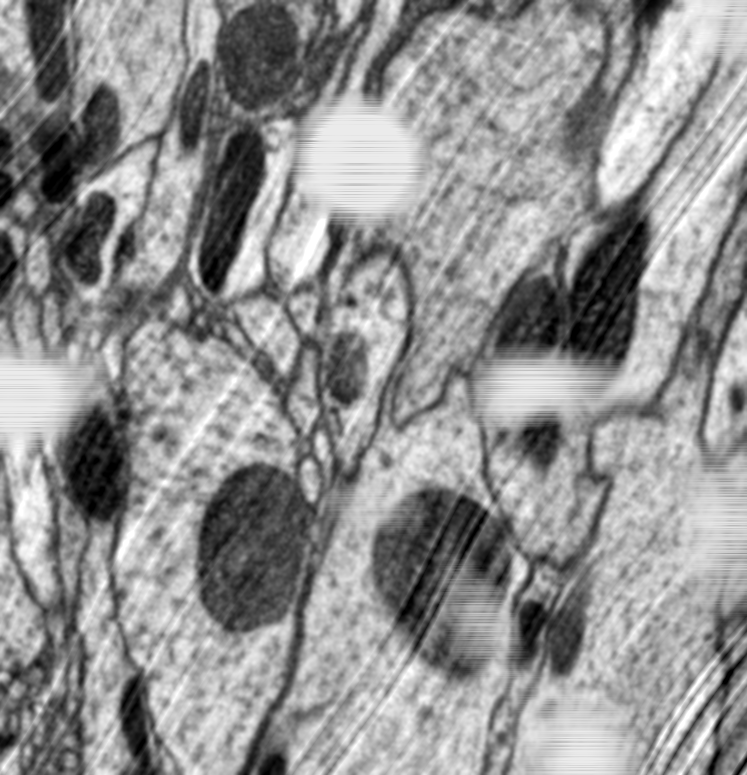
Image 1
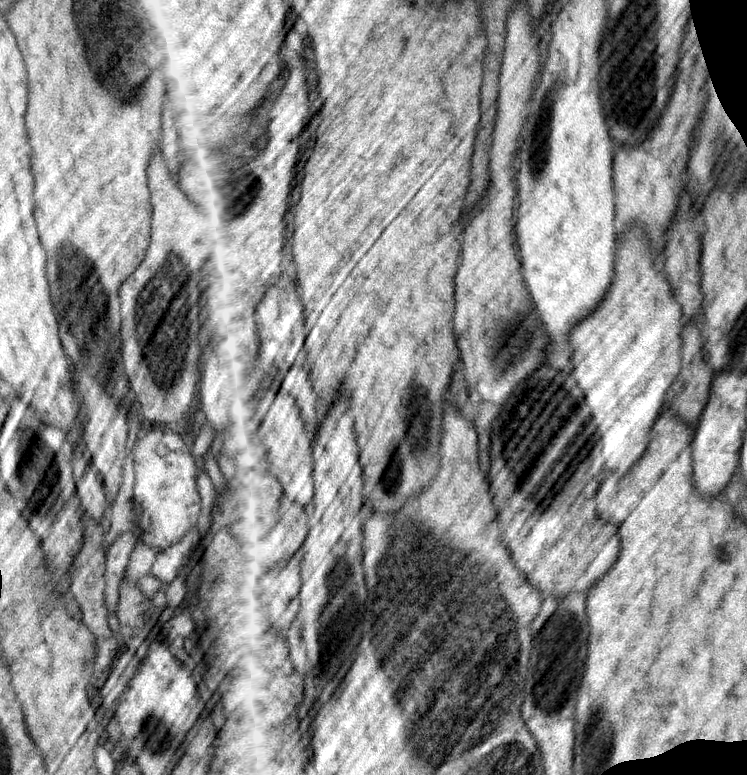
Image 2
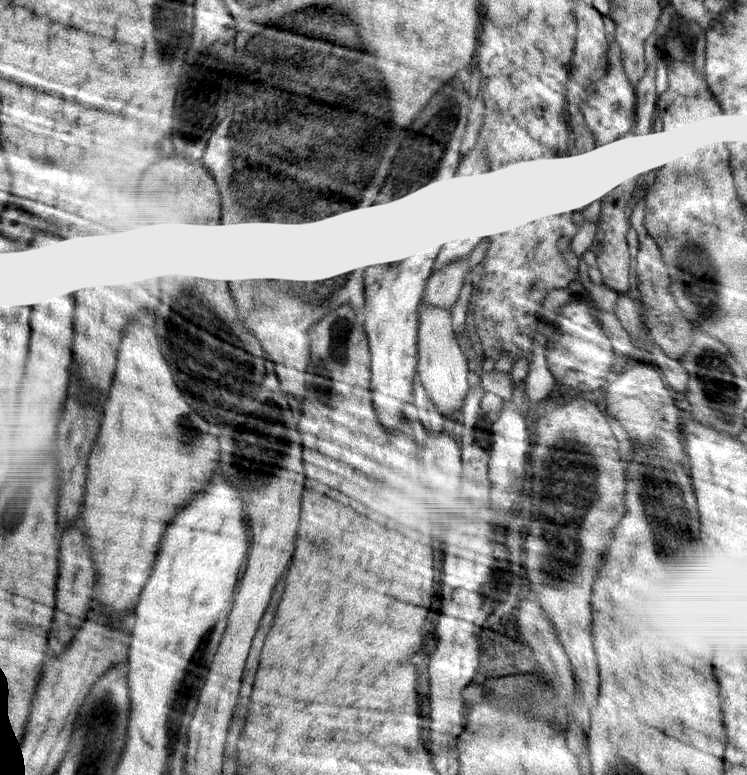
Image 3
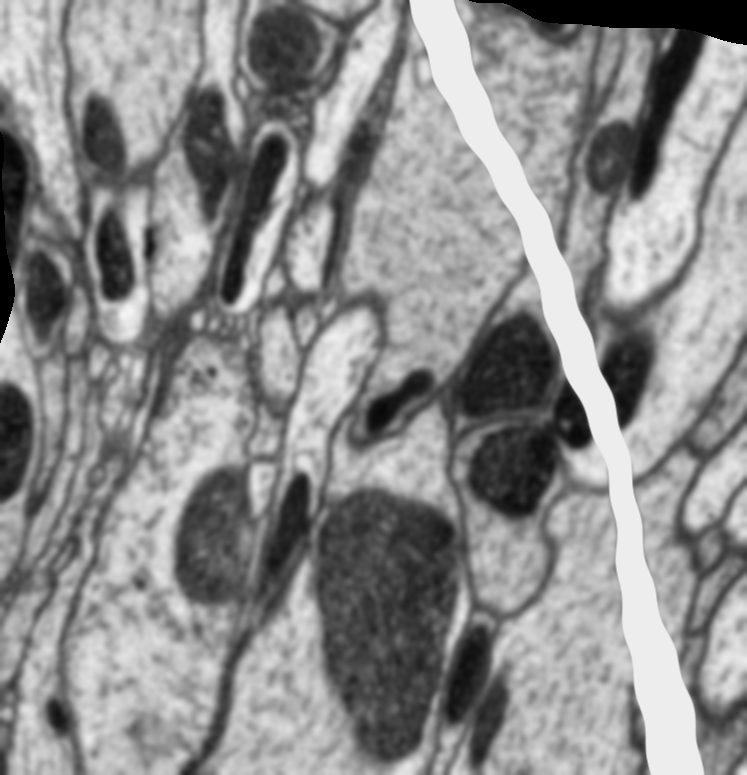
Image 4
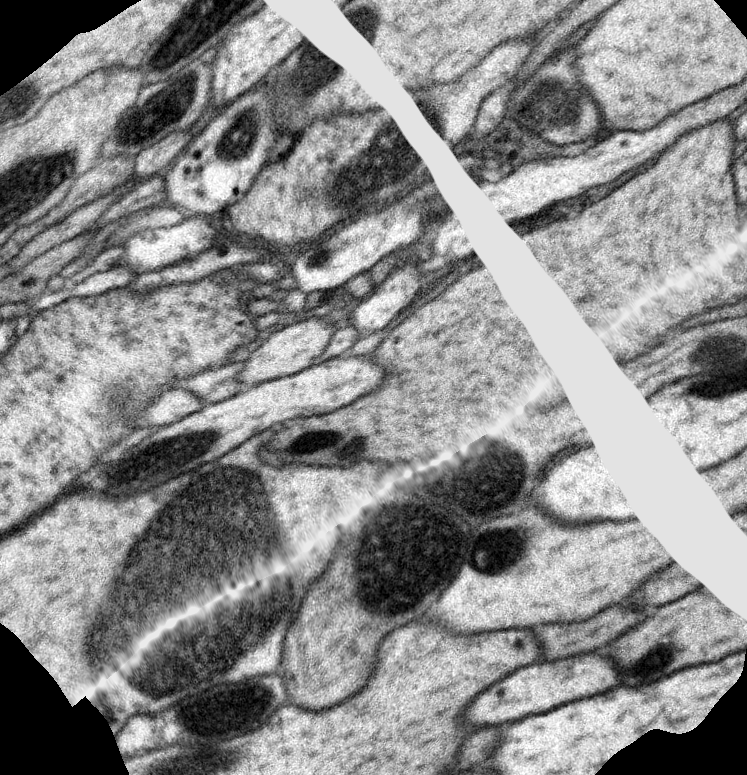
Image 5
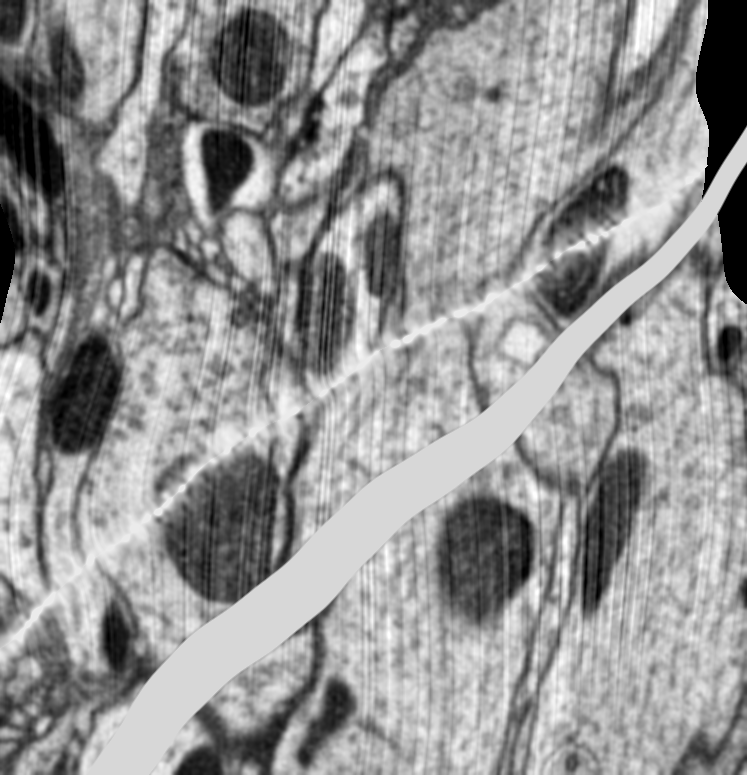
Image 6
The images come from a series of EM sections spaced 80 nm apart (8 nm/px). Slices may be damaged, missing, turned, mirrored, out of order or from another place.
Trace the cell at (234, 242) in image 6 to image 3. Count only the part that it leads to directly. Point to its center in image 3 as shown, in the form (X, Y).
(440, 369)

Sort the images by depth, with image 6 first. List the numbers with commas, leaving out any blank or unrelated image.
6, 1, 4, 5, 3, 2

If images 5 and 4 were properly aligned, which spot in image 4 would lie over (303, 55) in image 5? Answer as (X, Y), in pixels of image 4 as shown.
(97, 167)

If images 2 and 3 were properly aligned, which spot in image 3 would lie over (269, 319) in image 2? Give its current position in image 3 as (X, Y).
(450, 456)

